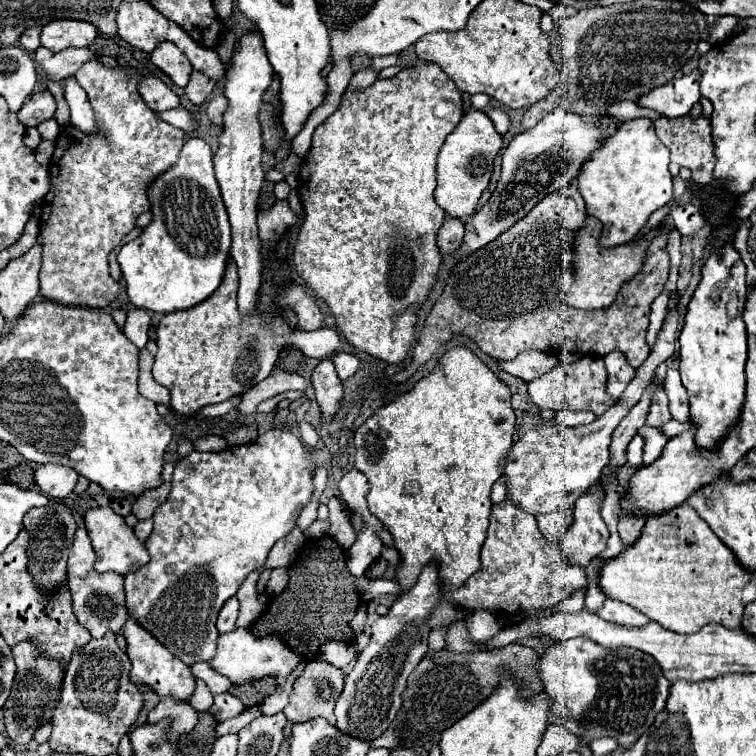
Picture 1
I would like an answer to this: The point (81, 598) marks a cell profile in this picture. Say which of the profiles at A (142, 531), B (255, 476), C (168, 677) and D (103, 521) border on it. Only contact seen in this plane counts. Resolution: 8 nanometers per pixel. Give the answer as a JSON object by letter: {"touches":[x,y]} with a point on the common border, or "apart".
{"A":"apart","B":{"touches":[124,594]},"C":{"touches":[124,622]},"D":{"touches":[95,553]}}

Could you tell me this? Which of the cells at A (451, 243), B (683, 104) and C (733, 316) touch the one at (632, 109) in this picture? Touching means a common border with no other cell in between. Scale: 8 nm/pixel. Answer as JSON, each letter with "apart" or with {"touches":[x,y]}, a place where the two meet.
{"A":"apart","B":{"touches":[650,109]},"C":"apart"}

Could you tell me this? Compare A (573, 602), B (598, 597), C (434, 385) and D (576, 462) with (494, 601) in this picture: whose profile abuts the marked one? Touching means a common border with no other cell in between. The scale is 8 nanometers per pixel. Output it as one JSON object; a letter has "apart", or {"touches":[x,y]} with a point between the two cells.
{"A":{"touches":[566,598]},"B":{"touches":[587,578]},"C":{"touches":[479,555]},"D":{"touches":[535,518]}}

